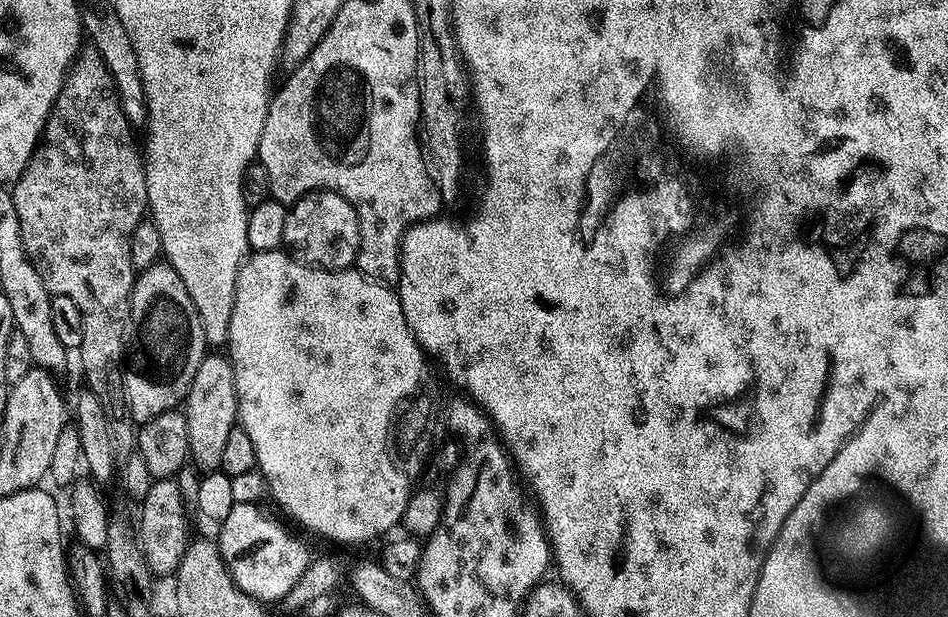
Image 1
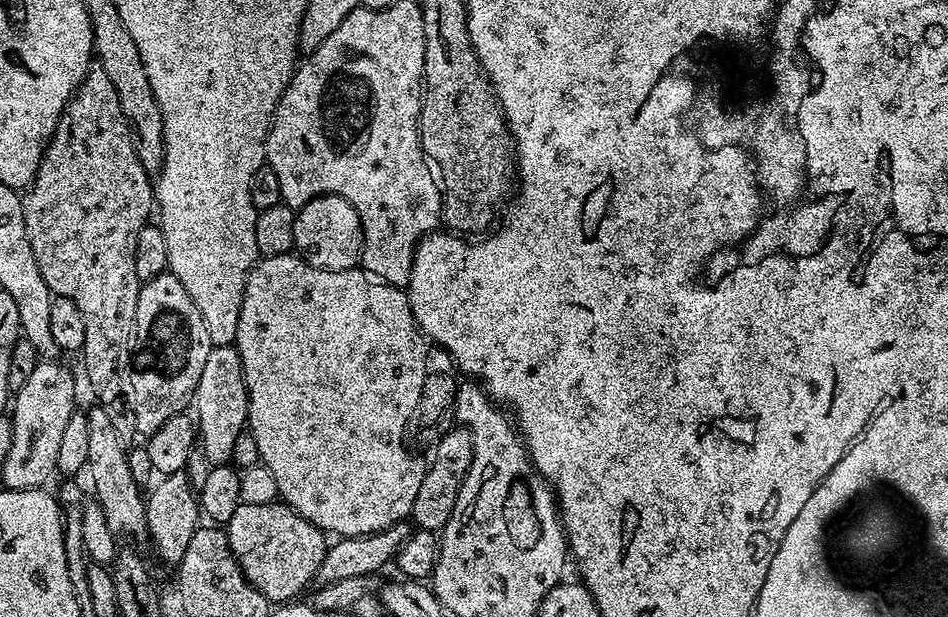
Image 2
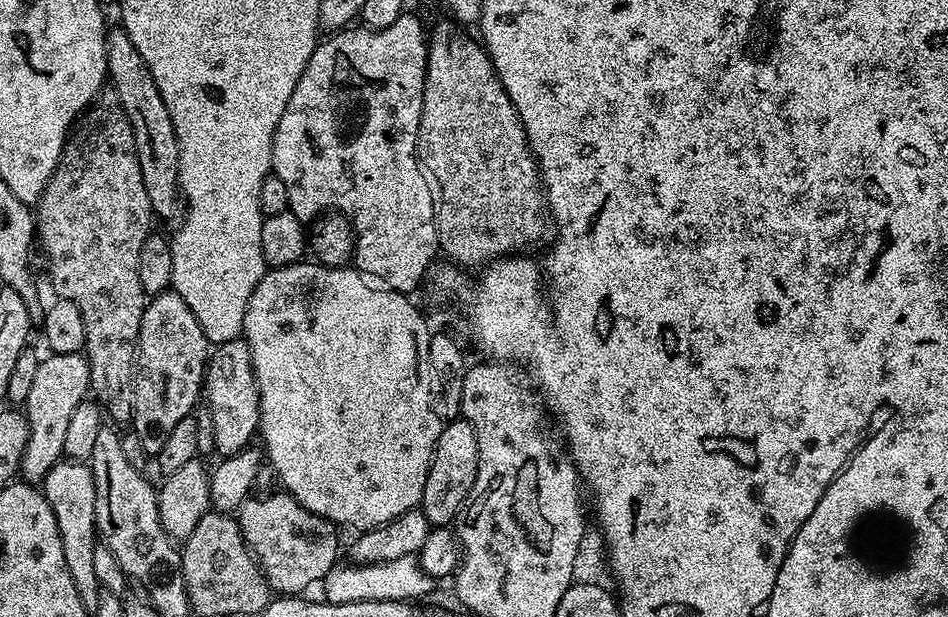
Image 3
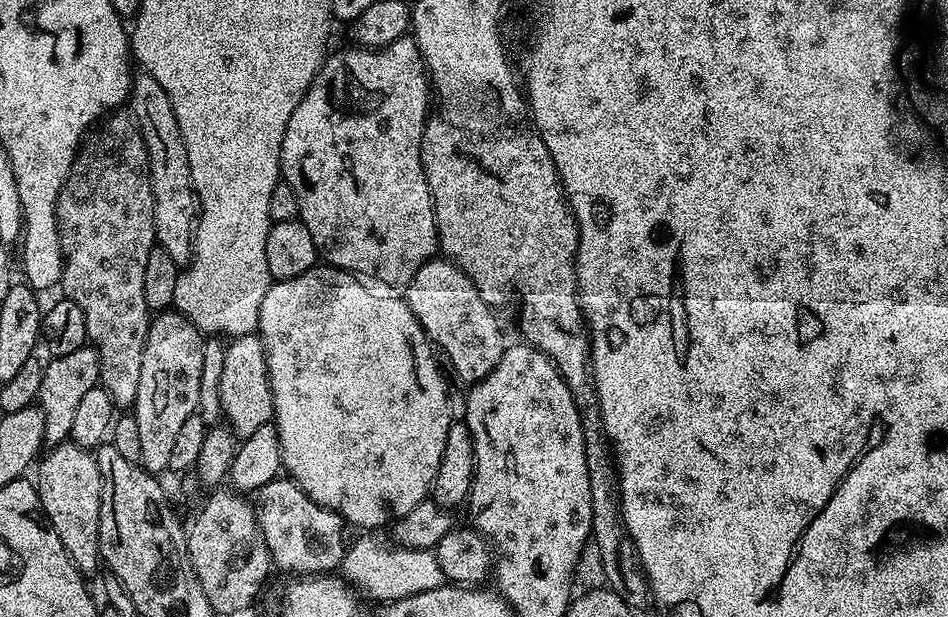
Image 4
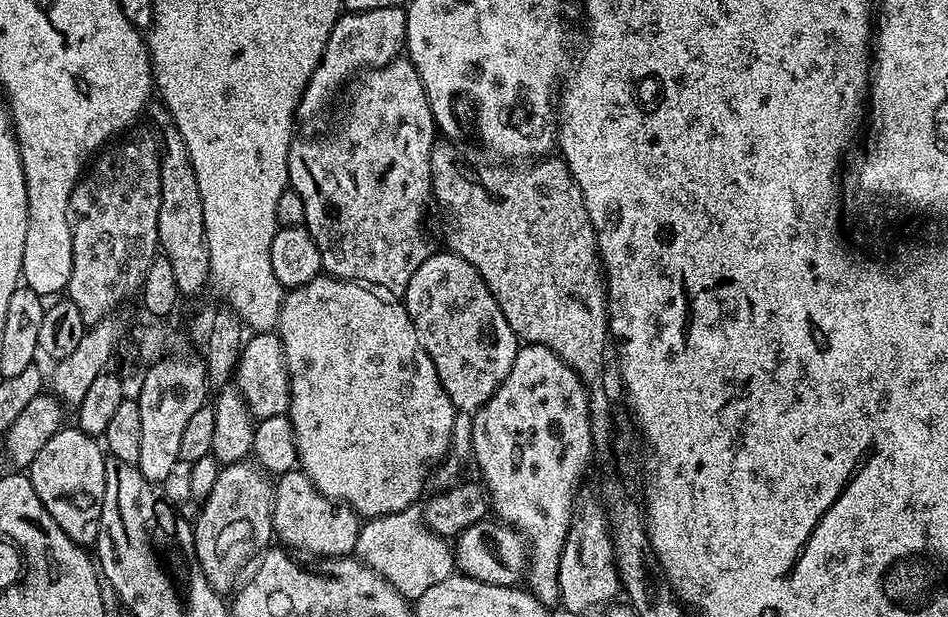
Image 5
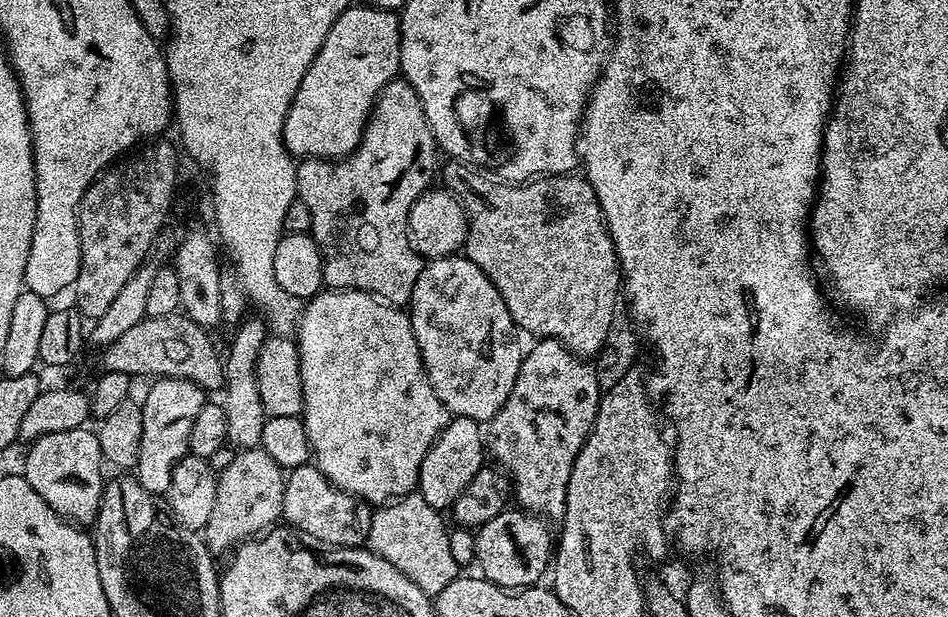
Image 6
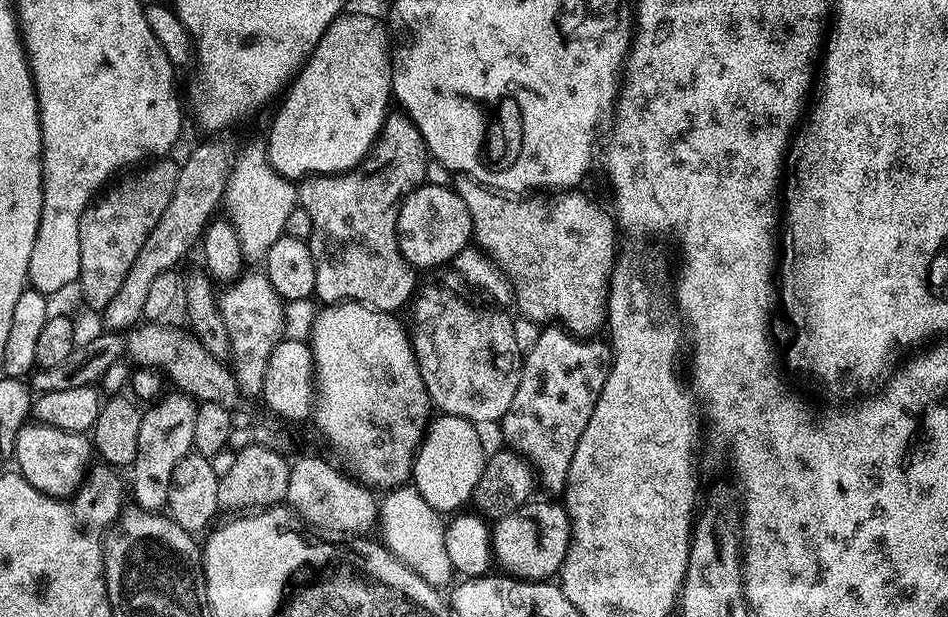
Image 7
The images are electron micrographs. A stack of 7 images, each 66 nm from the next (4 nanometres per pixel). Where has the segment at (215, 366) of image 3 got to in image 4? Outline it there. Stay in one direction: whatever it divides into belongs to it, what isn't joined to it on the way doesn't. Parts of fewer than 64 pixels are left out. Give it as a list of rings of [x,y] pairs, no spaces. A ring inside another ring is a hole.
[[[259,335],[229,339],[226,347],[226,362],[223,362],[220,390],[221,410],[233,434],[237,438],[245,438],[253,434],[258,427],[271,424],[274,420],[274,398],[268,377],[268,363]]]

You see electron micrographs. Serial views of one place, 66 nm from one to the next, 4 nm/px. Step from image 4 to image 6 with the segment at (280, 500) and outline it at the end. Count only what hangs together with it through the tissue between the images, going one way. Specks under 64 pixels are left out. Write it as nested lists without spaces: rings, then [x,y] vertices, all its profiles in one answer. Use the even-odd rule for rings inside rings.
[[[307,462],[287,473],[282,516],[297,533],[303,534],[309,541],[321,540],[324,543],[321,545],[336,550],[363,545],[370,530],[373,511],[373,505],[367,504],[365,500],[357,500],[348,492],[335,488],[320,473],[315,463]]]

